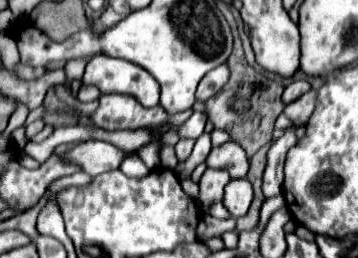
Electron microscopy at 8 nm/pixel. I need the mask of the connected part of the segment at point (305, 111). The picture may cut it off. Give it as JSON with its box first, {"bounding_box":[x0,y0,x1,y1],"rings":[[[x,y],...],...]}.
{"bounding_box":[283,90,317,126],"rings":[[[309,90],[309,92],[305,92],[303,96],[299,96],[297,100],[289,102],[289,104],[285,106],[285,110],[283,110],[285,116],[291,118],[293,124],[299,124],[299,126],[305,124],[307,118],[311,116],[311,112],[313,112],[315,96],[317,96],[317,92],[315,92],[315,90]]]}

